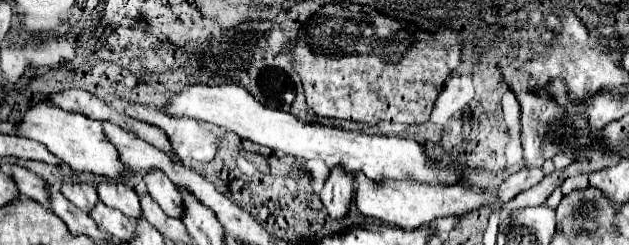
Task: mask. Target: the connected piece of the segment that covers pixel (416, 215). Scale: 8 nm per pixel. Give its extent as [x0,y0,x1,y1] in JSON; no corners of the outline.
[354,169,544,229]

